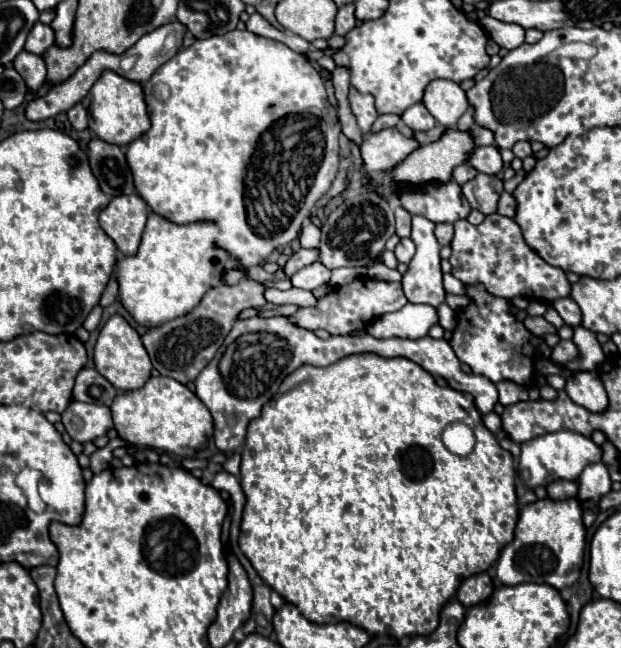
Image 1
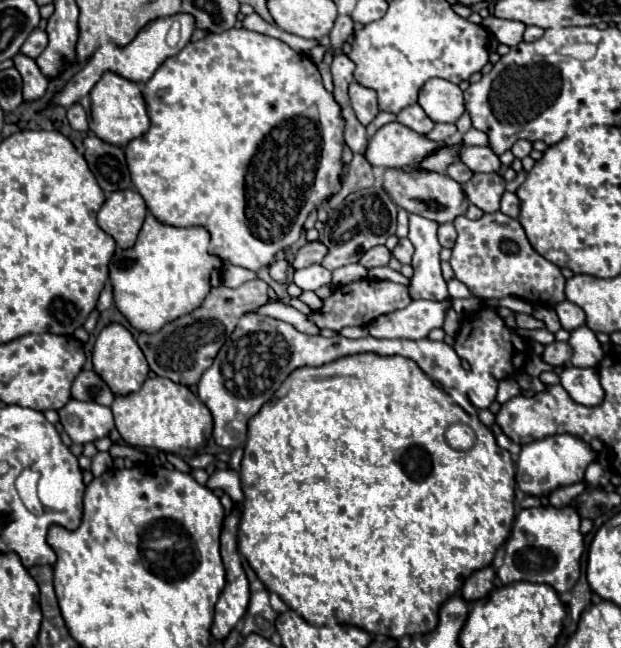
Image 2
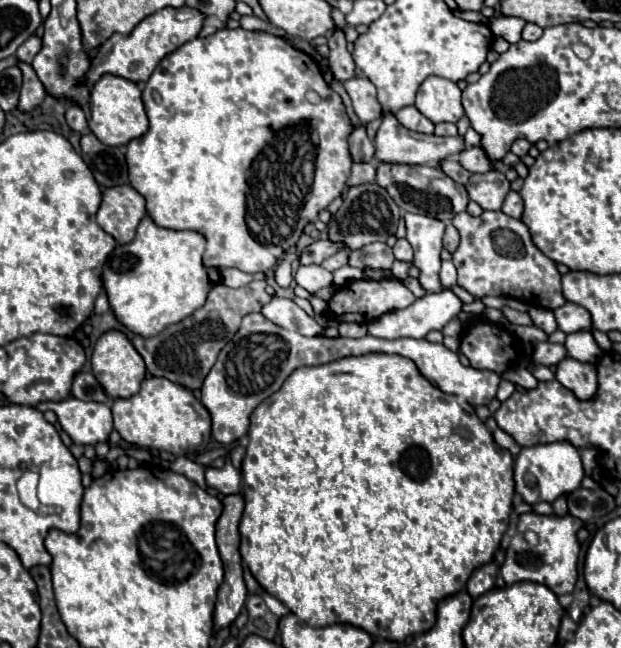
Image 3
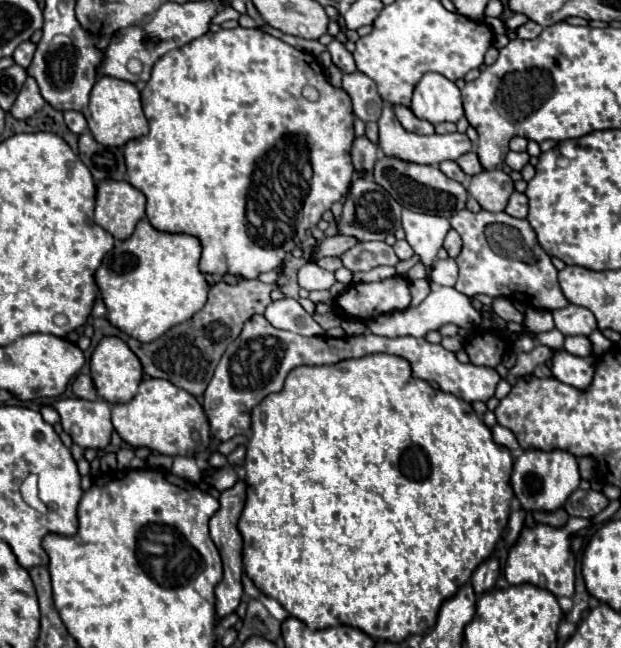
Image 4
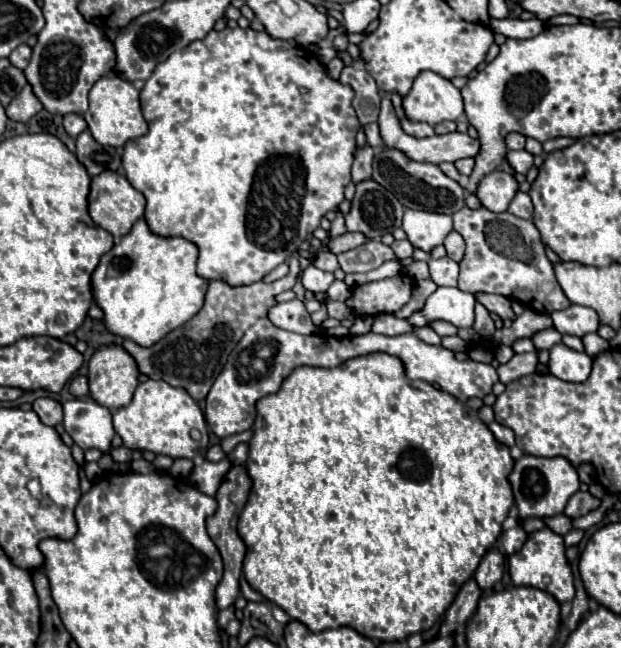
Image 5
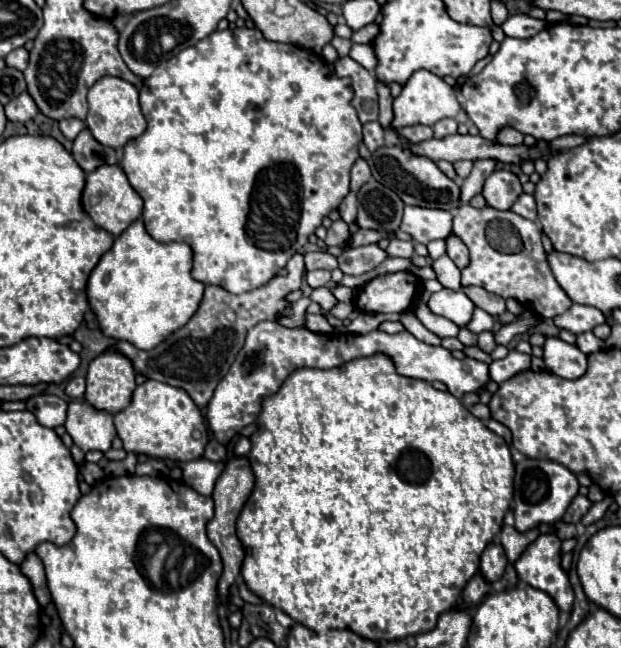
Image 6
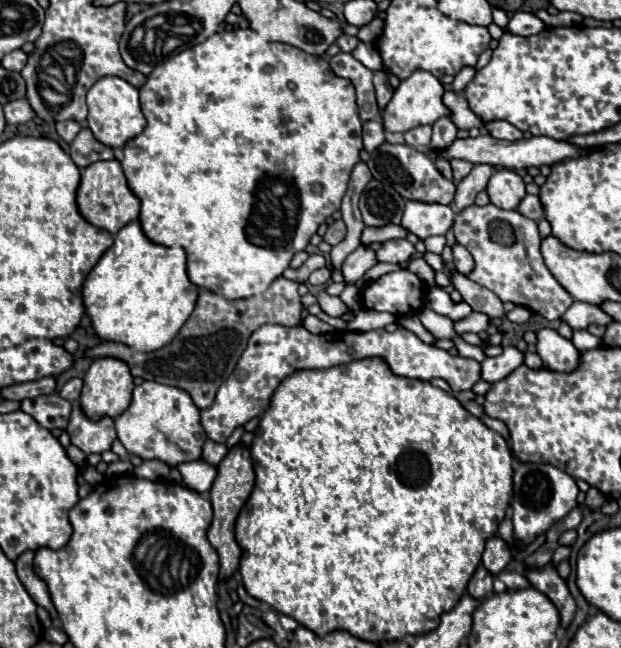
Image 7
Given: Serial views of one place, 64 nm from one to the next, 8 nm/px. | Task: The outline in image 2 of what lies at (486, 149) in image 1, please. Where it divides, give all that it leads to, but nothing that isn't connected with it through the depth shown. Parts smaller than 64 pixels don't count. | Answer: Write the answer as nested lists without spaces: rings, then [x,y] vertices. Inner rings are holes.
[[[466,146],[460,150],[460,160],[472,170],[472,172],[498,172],[500,170],[500,158],[492,152],[490,146]]]

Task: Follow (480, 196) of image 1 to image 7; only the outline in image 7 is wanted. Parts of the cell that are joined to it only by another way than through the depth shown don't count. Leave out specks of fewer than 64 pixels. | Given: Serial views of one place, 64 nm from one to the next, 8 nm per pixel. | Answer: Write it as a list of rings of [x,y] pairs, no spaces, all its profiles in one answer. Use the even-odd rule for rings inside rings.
[[[508,168],[496,170],[490,176],[486,192],[488,192],[490,202],[502,210],[514,210],[526,194],[522,178],[514,170],[508,170]]]

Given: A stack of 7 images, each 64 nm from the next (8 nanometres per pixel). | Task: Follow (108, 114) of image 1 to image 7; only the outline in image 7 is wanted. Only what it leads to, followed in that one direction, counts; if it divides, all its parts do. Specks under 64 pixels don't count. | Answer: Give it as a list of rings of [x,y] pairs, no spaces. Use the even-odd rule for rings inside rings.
[[[118,76],[100,78],[88,90],[86,102],[88,102],[88,128],[92,130],[96,140],[100,140],[110,148],[122,148],[126,140],[138,136],[146,126],[146,118],[138,102],[138,90]]]

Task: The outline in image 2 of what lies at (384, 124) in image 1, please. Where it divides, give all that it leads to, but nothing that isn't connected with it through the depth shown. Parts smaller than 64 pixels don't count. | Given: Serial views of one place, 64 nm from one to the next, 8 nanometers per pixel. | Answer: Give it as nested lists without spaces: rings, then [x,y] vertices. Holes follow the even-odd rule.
[[[380,112],[370,124],[368,124],[368,136],[372,136],[378,128],[382,128],[384,124],[390,124],[390,122],[396,122],[396,116],[394,114],[390,114],[390,112]]]

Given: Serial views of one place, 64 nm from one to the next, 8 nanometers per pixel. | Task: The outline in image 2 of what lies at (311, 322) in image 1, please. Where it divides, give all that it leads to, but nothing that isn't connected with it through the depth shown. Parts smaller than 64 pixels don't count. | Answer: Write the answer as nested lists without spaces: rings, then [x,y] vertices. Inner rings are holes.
[[[364,278],[358,282],[346,284],[342,288],[336,288],[332,292],[332,296],[322,302],[320,310],[314,310],[308,314],[308,320],[312,320],[318,328],[330,328],[334,332],[340,332],[346,326],[368,326],[376,316],[406,308],[410,302],[412,302],[412,298],[408,296],[406,286]]]

